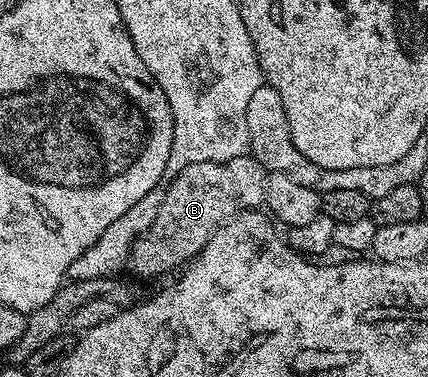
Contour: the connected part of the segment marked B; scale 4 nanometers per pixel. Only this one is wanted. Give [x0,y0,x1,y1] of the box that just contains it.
[128,155,268,279]

